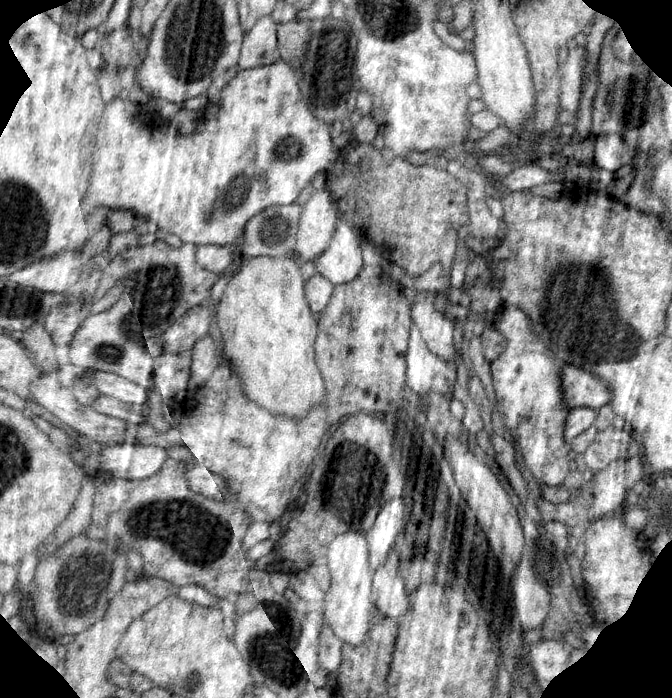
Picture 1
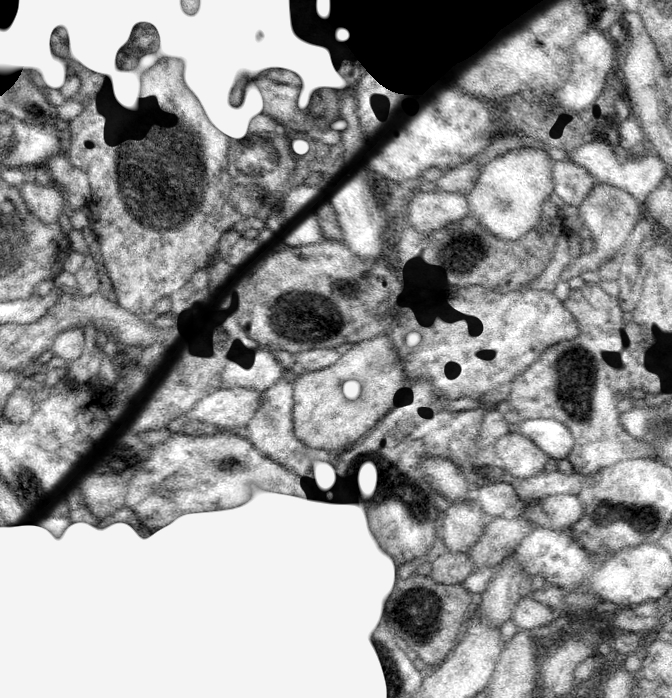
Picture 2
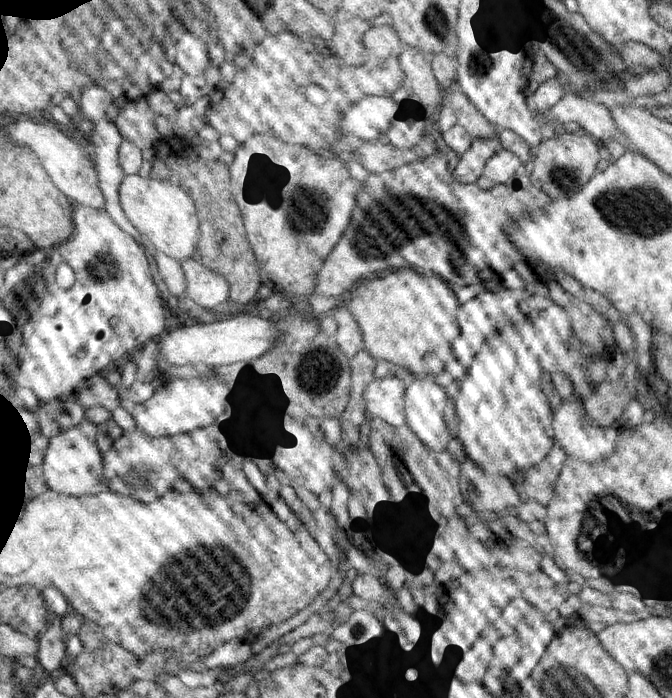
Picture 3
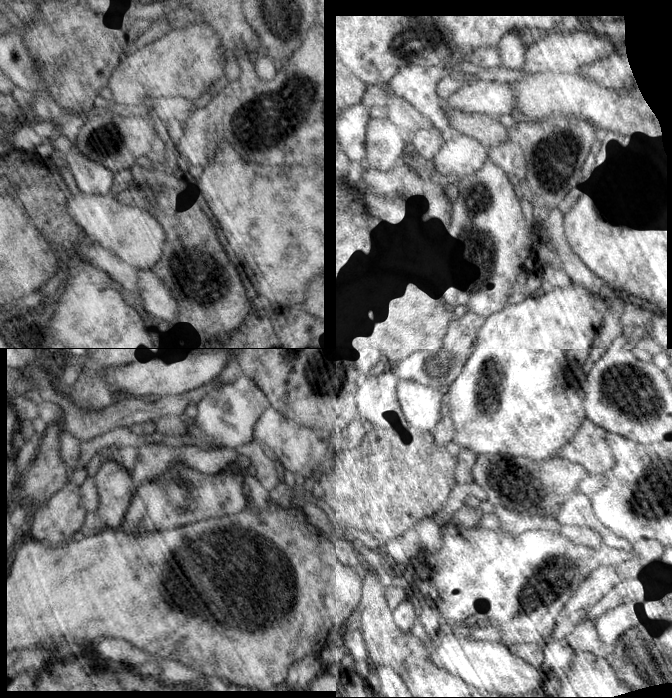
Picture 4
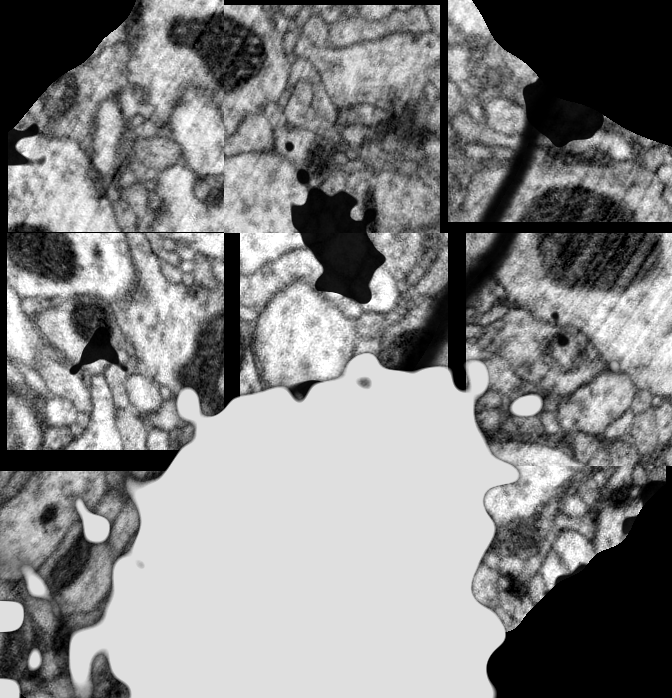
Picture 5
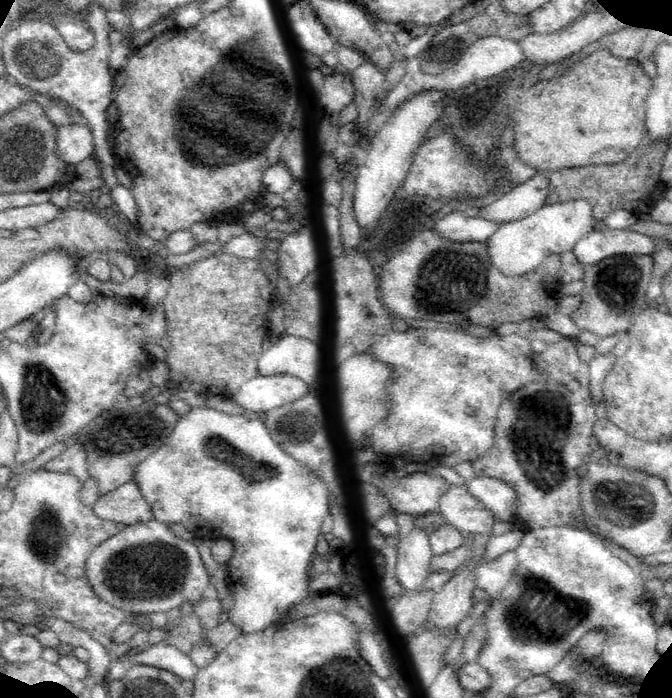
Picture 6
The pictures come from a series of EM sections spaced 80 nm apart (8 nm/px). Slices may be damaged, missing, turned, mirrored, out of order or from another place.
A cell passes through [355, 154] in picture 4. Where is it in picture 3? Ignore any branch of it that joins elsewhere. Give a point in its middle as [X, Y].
[368, 120]

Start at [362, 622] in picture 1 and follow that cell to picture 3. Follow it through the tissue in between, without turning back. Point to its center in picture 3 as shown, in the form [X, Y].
[162, 212]

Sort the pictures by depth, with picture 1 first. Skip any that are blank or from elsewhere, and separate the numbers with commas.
1, 6, 4, 2, 5, 3

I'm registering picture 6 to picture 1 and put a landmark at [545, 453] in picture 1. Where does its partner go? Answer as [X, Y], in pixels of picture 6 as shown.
[329, 94]

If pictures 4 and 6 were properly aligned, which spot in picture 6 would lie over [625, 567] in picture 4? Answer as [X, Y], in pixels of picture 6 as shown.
[6, 463]

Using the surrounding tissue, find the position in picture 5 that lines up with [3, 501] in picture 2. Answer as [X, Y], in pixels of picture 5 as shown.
[364, 19]

